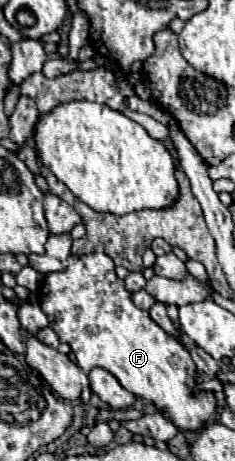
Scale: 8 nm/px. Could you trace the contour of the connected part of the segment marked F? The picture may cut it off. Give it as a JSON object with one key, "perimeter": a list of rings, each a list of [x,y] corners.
{"perimeter":[[[80,254],[70,256],[68,266],[62,272],[52,272],[44,278],[44,284],[38,294],[40,308],[50,320],[50,328],[58,334],[60,342],[66,342],[74,356],[76,364],[90,372],[92,368],[104,368],[118,378],[118,382],[130,390],[132,394],[156,404],[162,408],[162,414],[174,422],[176,428],[182,430],[200,430],[216,412],[216,396],[212,392],[196,394],[192,388],[196,380],[196,366],[188,354],[188,350],[170,334],[166,334],[146,310],[140,310],[132,304],[132,294],[124,288],[124,280],[120,280],[114,272],[114,262],[108,254]]]}

